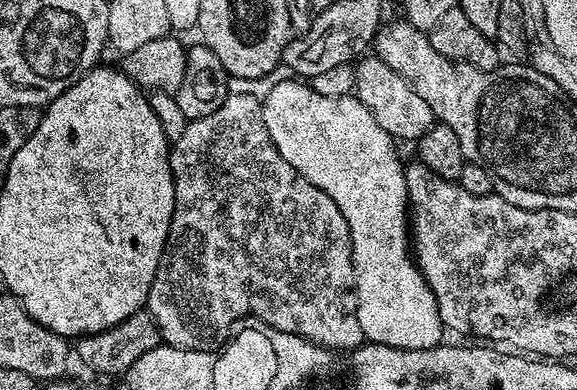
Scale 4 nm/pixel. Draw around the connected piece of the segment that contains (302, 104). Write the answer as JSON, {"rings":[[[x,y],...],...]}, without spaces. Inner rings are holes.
{"rings":[[[295,79],[281,81],[279,85],[270,90],[269,95],[261,102],[263,116],[265,117],[265,129],[269,129],[269,137],[273,141],[273,145],[277,145],[277,153],[281,153],[281,157],[285,157],[285,161],[289,161],[289,165],[293,165],[293,169],[297,169],[297,173],[301,177],[305,177],[305,181],[317,185],[317,189],[321,189],[329,197],[333,197],[337,209],[341,209],[341,217],[345,217],[345,225],[349,225],[351,256],[353,257],[353,269],[355,270],[355,300],[357,301],[355,312],[361,321],[364,340],[372,343],[384,343],[390,347],[400,347],[401,349],[429,349],[430,347],[440,346],[444,342],[445,328],[439,316],[435,295],[427,283],[427,278],[420,271],[418,262],[413,258],[413,247],[409,242],[407,172],[404,160],[399,160],[399,155],[395,152],[396,140],[392,139],[389,133],[385,133],[385,129],[381,129],[381,125],[377,125],[377,121],[373,121],[373,113],[369,113],[369,109],[365,109],[365,105],[360,103],[358,99],[351,95],[321,97],[321,93],[317,93],[303,81],[296,81]]]}

